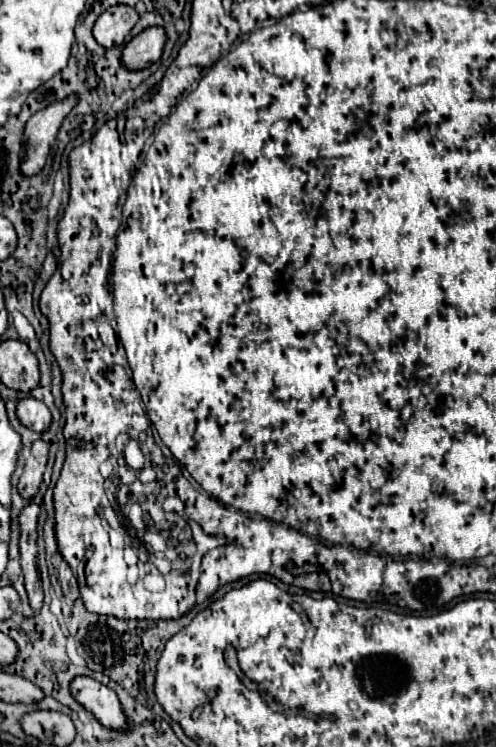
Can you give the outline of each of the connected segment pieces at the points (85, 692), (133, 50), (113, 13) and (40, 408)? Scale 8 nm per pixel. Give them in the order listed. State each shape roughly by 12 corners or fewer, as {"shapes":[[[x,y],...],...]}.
{"shapes":[[[76,677],[74,699],[116,731],[130,729],[120,699],[92,677]],[[148,27],[124,45],[120,63],[132,71],[160,59],[164,29]],[[128,5],[108,7],[94,23],[102,47],[122,45],[138,13]],[[34,397],[18,403],[22,425],[44,433],[52,421],[50,409]]]}

